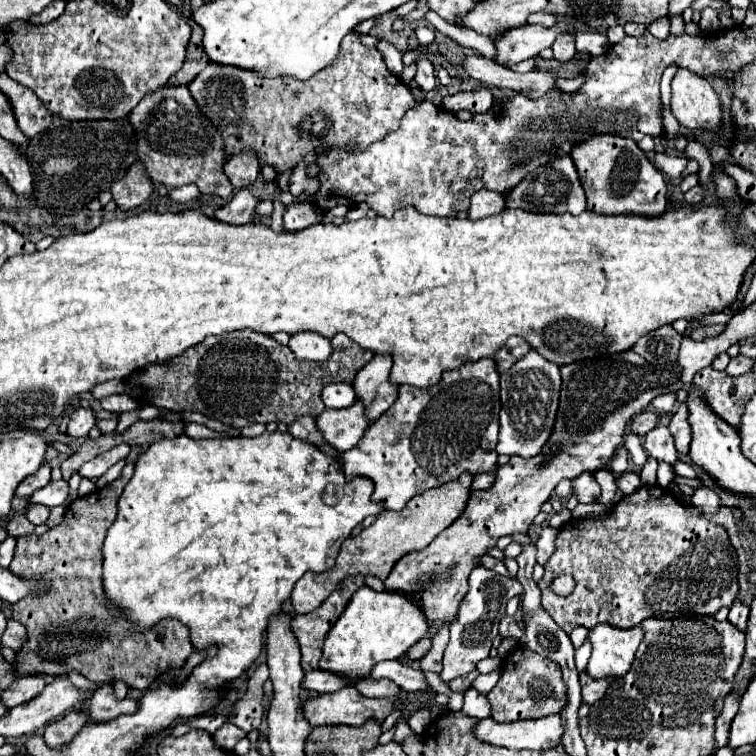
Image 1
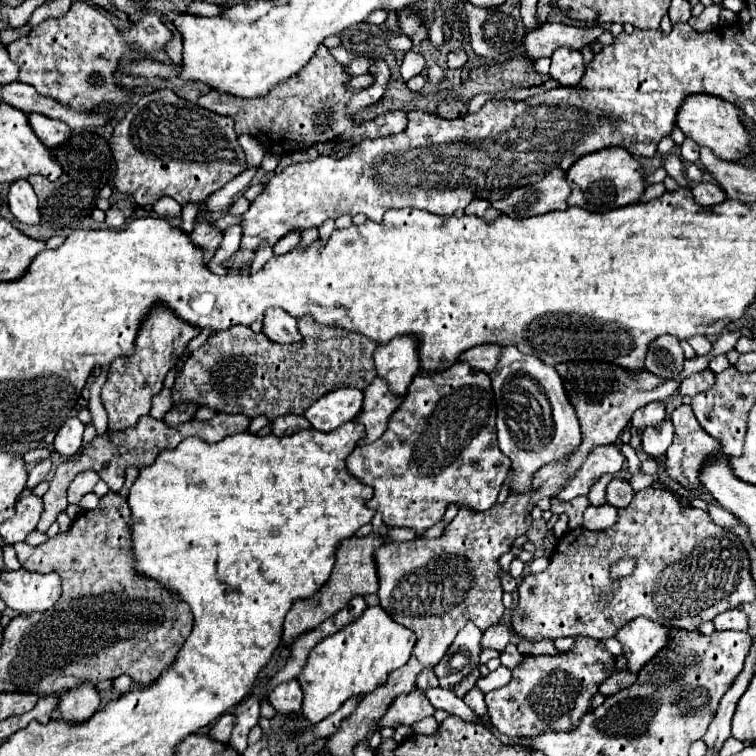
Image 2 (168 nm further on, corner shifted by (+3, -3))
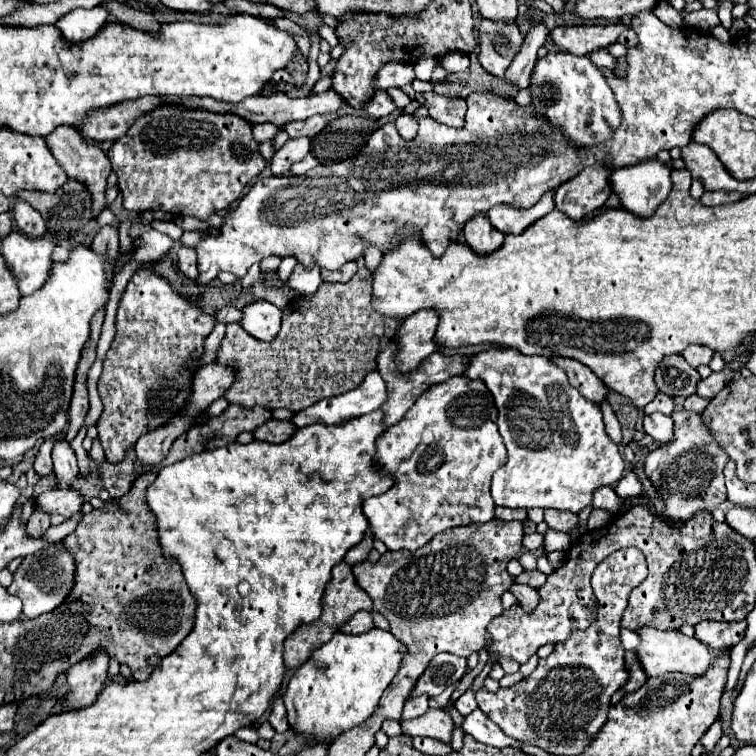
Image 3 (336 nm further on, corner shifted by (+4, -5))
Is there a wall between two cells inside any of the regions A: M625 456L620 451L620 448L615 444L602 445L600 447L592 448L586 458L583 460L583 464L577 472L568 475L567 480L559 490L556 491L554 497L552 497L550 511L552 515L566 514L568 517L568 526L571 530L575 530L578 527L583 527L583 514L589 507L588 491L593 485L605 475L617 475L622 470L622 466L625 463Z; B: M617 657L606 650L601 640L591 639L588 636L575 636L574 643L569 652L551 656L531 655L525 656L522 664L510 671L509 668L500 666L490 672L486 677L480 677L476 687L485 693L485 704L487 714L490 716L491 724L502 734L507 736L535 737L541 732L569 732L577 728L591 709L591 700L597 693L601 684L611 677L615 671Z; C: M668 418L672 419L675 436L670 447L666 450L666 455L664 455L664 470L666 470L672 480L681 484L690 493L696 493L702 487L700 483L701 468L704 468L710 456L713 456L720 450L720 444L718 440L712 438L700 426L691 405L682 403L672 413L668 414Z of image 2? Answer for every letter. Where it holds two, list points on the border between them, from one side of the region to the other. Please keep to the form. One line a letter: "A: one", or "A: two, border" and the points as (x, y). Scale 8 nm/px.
A: two, border (586, 496), (577, 495), (567, 501), (552, 497)
B: two, border (511, 671), (511, 677), (504, 685), (485, 693)
C: one

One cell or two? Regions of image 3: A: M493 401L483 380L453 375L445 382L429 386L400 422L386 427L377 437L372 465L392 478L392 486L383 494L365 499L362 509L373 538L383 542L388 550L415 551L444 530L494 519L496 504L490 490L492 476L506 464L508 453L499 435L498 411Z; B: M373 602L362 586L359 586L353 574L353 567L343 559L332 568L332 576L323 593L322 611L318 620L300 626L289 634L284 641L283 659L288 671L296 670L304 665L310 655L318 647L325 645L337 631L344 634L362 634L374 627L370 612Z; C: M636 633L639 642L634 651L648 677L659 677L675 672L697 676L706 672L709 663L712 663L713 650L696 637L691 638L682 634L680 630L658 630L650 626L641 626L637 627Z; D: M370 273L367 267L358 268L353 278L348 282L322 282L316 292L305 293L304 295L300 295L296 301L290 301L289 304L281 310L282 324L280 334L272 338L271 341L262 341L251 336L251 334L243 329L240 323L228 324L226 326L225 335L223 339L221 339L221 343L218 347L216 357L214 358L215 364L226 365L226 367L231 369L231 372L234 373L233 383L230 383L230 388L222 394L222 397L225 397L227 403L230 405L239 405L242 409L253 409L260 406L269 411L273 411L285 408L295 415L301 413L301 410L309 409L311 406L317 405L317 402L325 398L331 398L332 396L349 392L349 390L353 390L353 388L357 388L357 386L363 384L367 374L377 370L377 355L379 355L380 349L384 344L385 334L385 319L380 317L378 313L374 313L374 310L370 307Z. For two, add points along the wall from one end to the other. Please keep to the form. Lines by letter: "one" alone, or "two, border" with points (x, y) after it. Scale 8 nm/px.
A: one
B: two, border (369, 613), (359, 609), (340, 626), (340, 630)
C: one
D: one

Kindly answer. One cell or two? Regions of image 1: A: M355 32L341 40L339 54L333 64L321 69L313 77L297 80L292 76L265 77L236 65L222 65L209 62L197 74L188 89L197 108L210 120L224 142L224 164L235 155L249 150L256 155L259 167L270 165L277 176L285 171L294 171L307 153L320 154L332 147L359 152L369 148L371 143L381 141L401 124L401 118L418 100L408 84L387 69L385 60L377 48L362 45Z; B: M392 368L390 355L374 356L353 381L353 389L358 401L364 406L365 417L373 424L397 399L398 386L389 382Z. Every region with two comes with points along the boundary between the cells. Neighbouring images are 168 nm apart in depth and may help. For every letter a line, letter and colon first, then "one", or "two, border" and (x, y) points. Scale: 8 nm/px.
A: one
B: one

